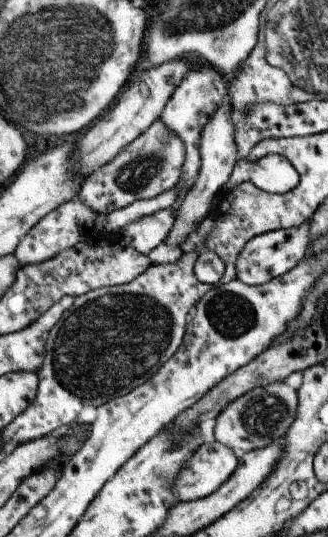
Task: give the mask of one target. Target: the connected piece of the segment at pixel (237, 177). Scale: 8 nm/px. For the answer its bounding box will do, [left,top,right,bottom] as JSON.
[223,154,299,194]

